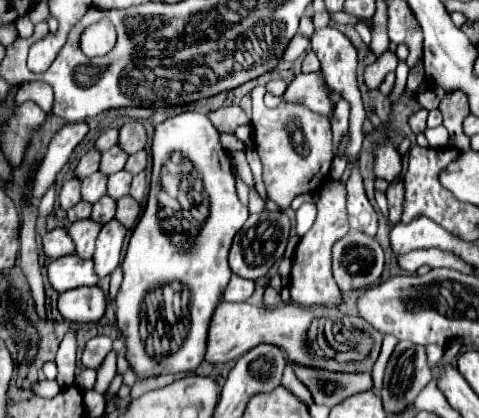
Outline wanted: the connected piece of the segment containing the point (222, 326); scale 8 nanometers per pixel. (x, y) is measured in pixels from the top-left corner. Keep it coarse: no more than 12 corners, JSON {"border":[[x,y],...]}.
{"border":[[221,303],[209,363],[259,343],[295,365],[371,373],[383,335],[339,307]]}

